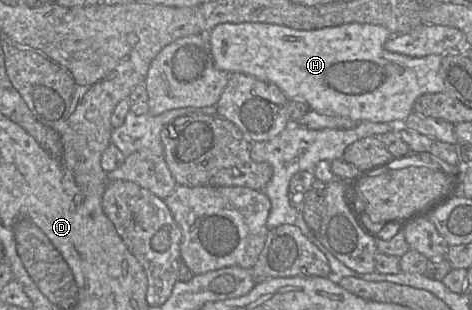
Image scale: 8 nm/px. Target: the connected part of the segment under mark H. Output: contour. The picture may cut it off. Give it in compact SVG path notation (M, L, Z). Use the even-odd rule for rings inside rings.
M245 22L240 24L223 23L214 27L209 33L212 56L217 69L228 73L241 72L257 79L275 84L289 100L301 100L308 104L311 110L322 115L341 116L355 122L370 121L404 125L405 119L412 113L415 100L424 94L436 94L444 91L444 81L440 76L441 55L428 55L424 57L410 57L393 53L385 49L384 44L391 37L389 30L382 25L349 23L334 27L325 27L314 30L295 30L286 26Z

